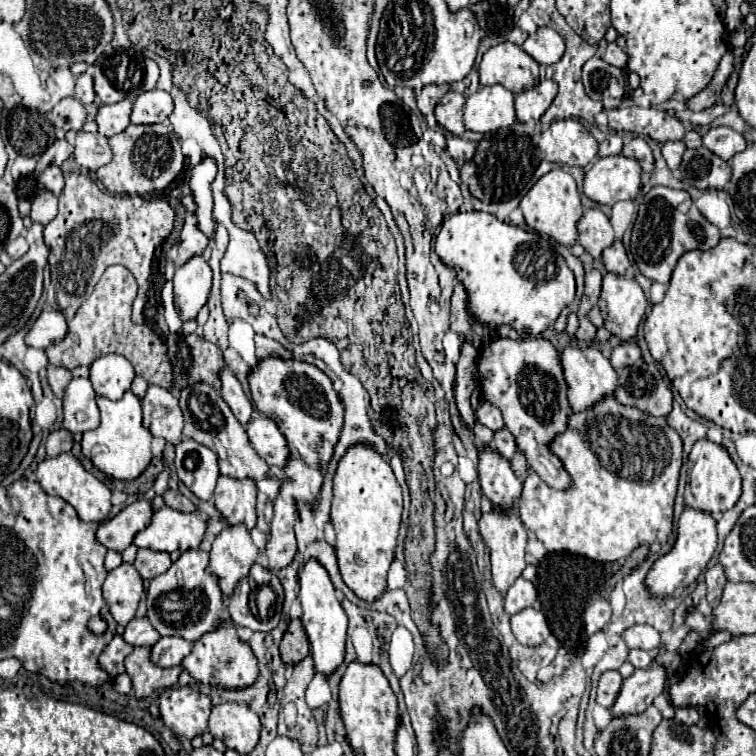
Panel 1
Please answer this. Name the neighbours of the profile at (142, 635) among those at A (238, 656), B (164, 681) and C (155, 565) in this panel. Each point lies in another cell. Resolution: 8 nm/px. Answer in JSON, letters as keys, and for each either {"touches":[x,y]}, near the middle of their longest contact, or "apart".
{"A":"apart","B":{"touches":[143,646]},"C":"apart"}

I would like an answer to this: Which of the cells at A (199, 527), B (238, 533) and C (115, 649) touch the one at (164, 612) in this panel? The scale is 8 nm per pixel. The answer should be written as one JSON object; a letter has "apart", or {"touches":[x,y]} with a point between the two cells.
{"A":{"touches":[189,549]},"B":{"touches":[216,580]},"C":"apart"}

